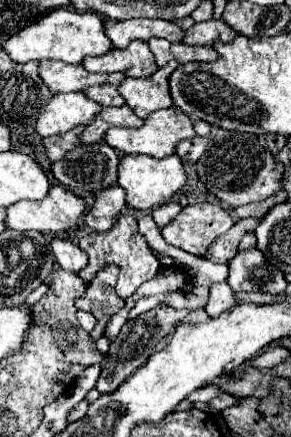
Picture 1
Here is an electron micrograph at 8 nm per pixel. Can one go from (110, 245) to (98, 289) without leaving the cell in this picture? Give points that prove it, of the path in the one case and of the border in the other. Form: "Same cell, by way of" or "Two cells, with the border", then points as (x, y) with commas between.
Two cells, with the border (87, 285), (90, 284), (90, 281), (101, 268), (108, 265), (118, 266), (119, 275), (115, 284), (115, 292), (124, 301)

